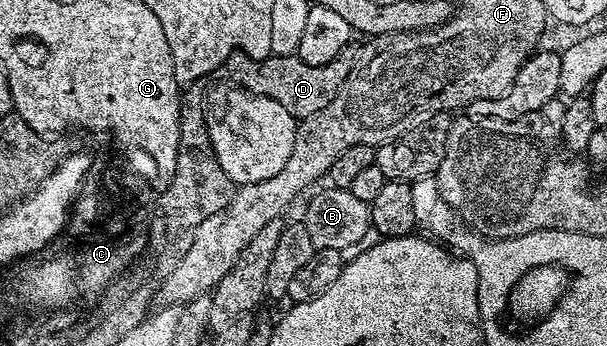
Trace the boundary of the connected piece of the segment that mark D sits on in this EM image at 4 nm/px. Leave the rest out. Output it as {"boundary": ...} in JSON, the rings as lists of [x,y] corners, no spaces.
{"boundary":[[[345,47],[337,54],[337,58],[333,58],[333,62],[325,62],[321,66],[309,66],[298,55],[269,55],[263,60],[254,60],[243,52],[234,52],[225,61],[225,68],[231,72],[251,72],[249,88],[254,95],[267,96],[273,102],[281,102],[281,106],[285,106],[291,116],[305,121],[325,110],[325,106],[329,106],[329,102],[333,102],[333,98],[341,90],[345,78],[349,78],[353,63],[351,51],[350,47]]]}

